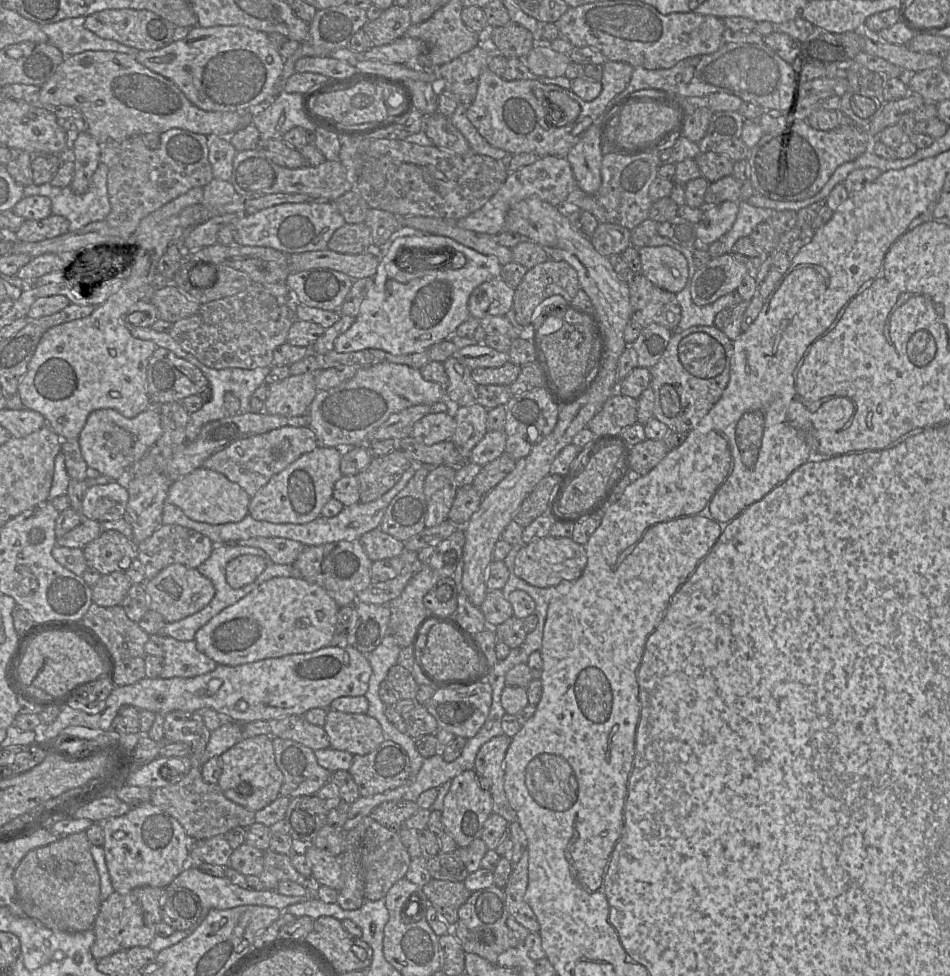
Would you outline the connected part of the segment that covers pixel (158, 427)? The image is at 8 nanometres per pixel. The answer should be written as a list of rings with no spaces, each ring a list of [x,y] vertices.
[[[156,404],[134,418],[126,418],[114,409],[92,411],[78,436],[81,453],[88,467],[113,480],[128,477],[128,468],[141,459],[162,435],[161,415]]]

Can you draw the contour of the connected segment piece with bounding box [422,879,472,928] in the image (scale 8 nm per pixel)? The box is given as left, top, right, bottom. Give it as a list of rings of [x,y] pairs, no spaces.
[[[431,879],[422,887],[429,904],[453,928],[458,922],[458,910],[471,895],[463,882]]]

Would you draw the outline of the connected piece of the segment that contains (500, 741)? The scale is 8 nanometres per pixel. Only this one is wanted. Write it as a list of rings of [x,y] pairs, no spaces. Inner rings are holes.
[[[504,734],[491,738],[479,749],[474,770],[480,778],[489,782],[493,812],[513,823],[518,821],[517,814],[504,790],[504,759],[510,743],[511,738]]]

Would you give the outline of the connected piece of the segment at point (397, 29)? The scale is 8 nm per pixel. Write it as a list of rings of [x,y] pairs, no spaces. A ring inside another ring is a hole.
[[[392,5],[377,19],[368,21],[362,29],[373,46],[380,46],[404,36],[411,24],[409,8]]]

